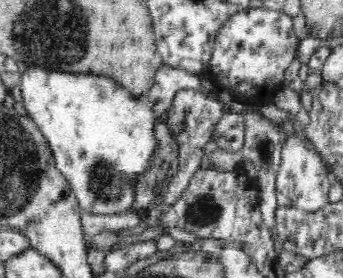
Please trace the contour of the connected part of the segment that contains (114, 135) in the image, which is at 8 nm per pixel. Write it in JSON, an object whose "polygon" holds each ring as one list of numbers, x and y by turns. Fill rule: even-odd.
{"polygon":[[162,64,154,74,154,85,150,91,136,99,109,77,26,66,19,75,19,85,21,101,28,111,27,118,34,122,44,136,51,149,55,168,64,176,81,209,98,215,112,215,126,212,131,206,131,181,138,172,146,169,147,159,155,146,151,131,154,123,172,107,172,98,178,89,201,88,202,80,198,74,190,75,184,70]]}

